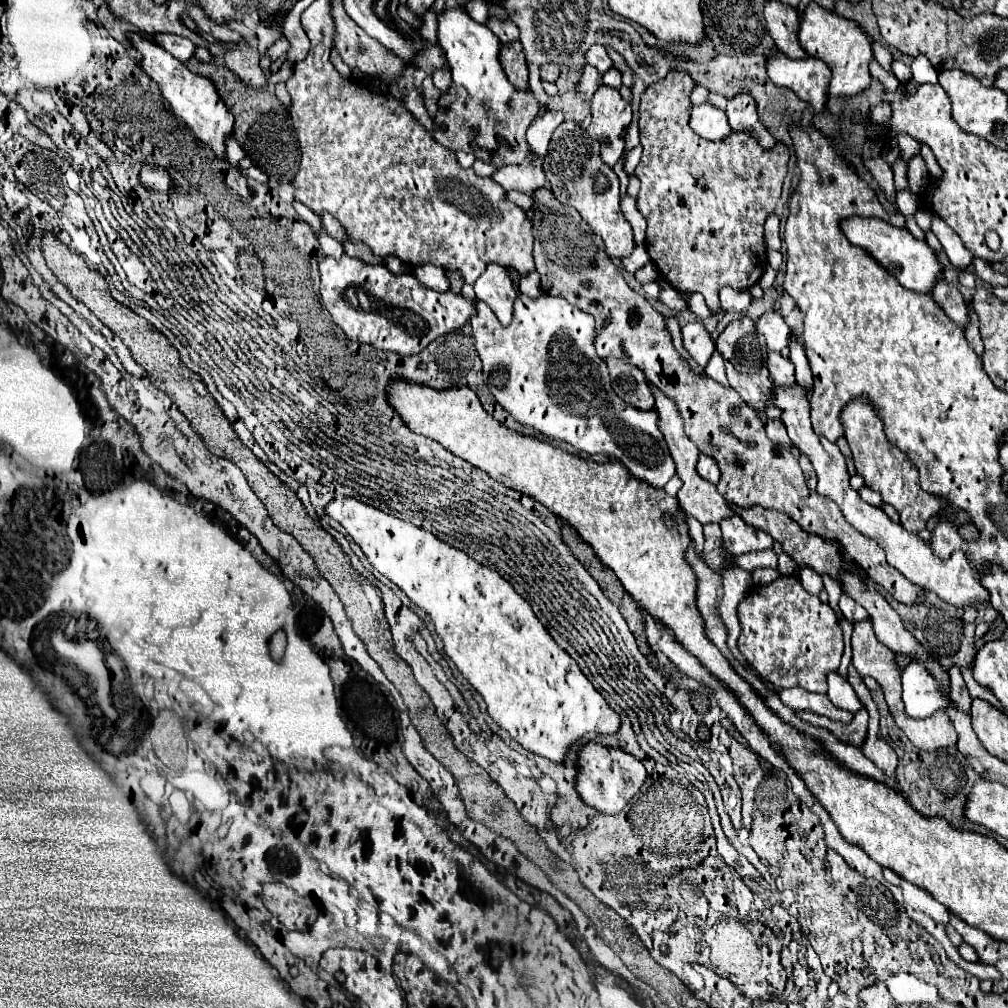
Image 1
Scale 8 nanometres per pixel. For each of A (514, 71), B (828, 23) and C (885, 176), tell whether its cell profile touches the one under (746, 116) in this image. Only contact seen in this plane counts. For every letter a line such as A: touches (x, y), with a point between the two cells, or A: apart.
A: apart
B: apart
C: apart

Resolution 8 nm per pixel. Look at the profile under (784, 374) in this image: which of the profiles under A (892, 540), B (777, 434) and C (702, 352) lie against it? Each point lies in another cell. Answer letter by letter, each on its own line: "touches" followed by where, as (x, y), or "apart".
A: touches (785, 384)
B: apart
C: apart

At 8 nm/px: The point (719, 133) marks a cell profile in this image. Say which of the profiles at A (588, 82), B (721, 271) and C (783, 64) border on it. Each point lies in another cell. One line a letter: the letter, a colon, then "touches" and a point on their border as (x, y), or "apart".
A: apart
B: touches (702, 136)
C: apart

